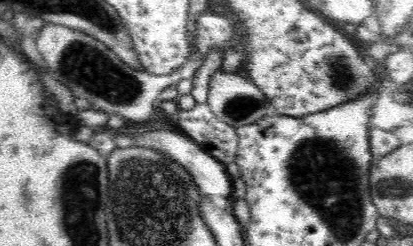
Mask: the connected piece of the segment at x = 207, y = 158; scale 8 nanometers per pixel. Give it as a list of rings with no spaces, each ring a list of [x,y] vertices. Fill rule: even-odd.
[[[153,129],[153,131],[137,133],[137,135],[127,135],[126,133],[117,132],[112,137],[119,148],[147,146],[159,150],[159,152],[163,152],[169,158],[175,160],[175,162],[181,163],[193,175],[193,179],[199,185],[199,191],[202,195],[209,198],[213,197],[213,195],[217,195],[217,197],[233,197],[233,177],[227,173],[226,164],[217,161],[215,157],[205,151],[199,144],[195,143],[195,140],[187,134],[172,132],[171,129],[165,131]]]

